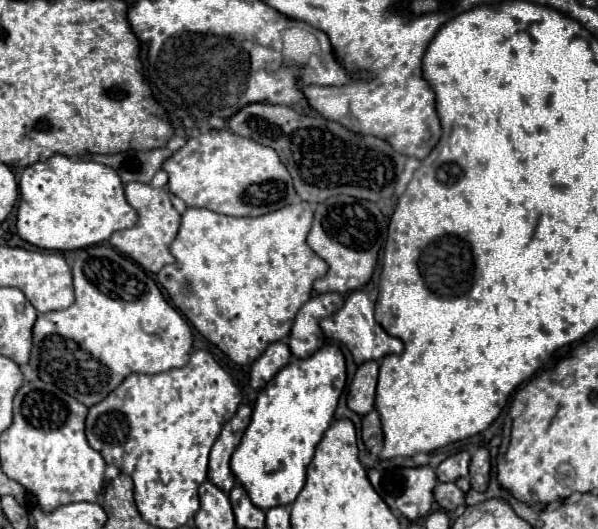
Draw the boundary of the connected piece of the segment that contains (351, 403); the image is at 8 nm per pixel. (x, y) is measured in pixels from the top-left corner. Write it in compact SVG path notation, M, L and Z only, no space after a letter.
M367 361L357 369L347 393L347 407L351 411L359 415L367 415L373 409L377 371L379 371L379 365L375 361Z

